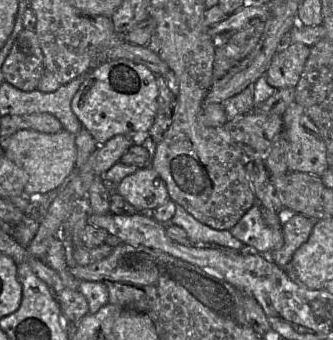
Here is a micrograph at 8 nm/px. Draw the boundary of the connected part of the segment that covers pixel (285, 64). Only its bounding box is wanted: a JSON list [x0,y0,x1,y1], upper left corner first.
[264,42,310,89]

